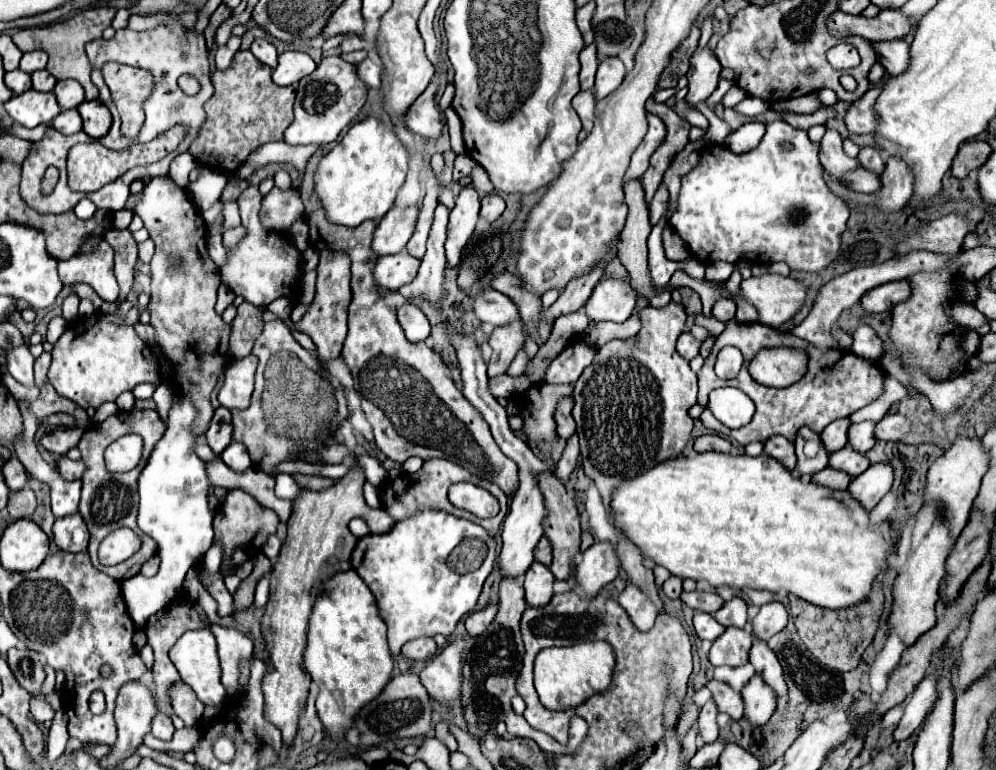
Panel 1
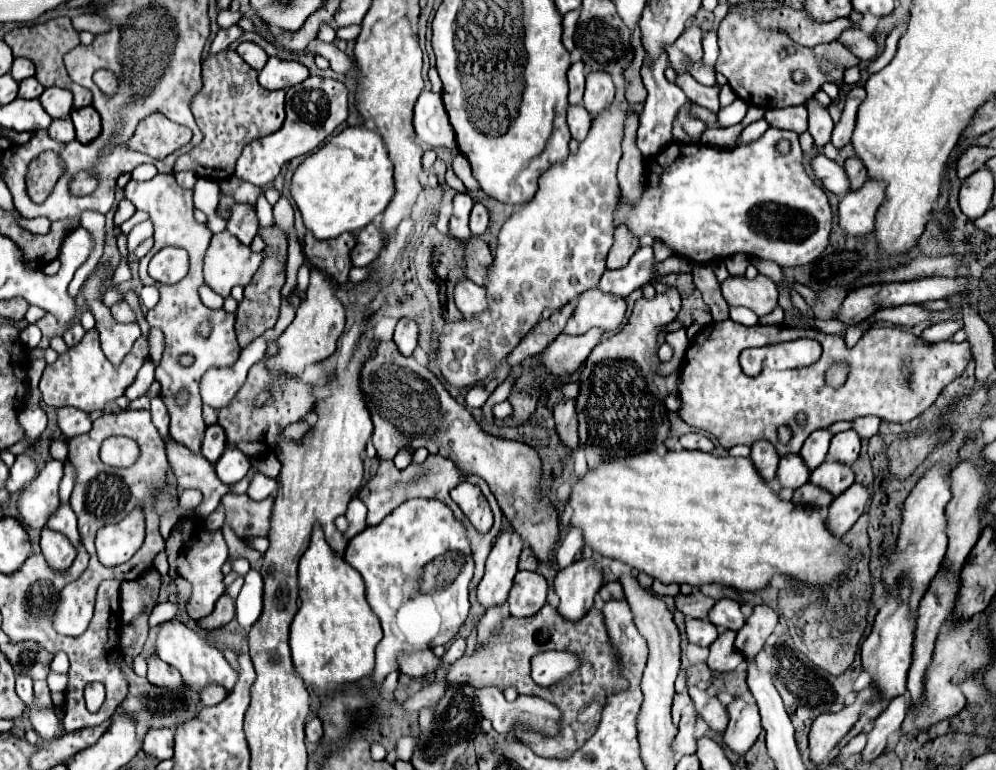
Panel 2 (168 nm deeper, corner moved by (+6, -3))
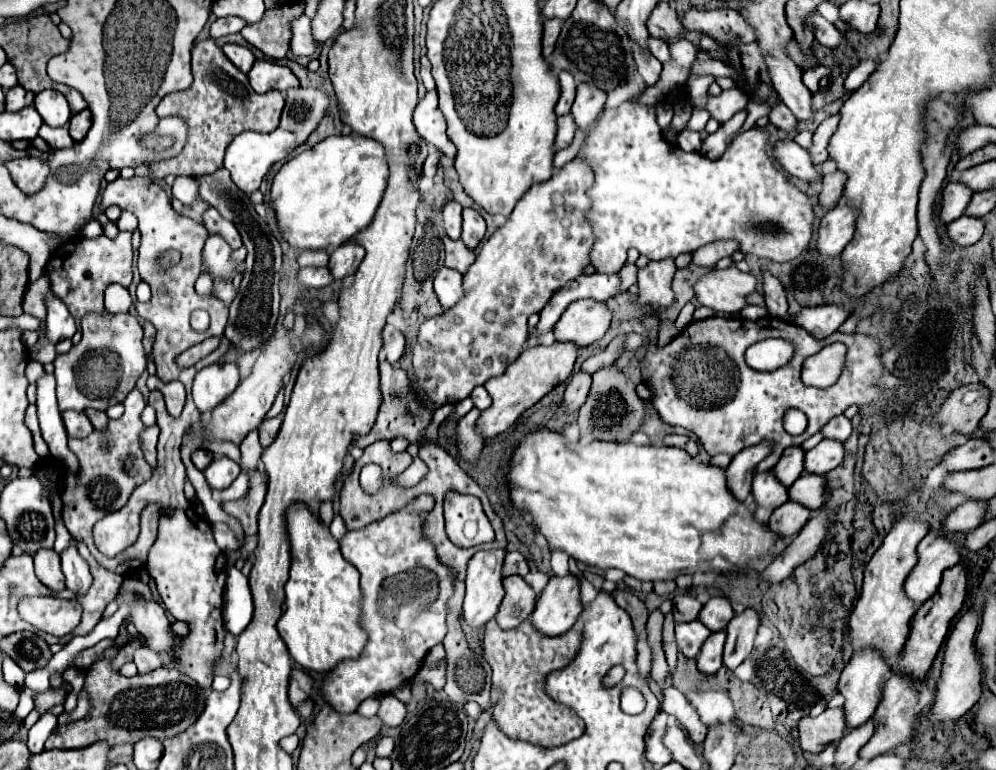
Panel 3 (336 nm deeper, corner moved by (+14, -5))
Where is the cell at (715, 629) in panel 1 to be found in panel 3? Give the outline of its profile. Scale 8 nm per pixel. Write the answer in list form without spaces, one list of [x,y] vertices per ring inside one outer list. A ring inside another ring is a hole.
[[[691,621],[691,623],[677,623],[675,625],[675,637],[677,637],[677,645],[681,647],[681,653],[689,659],[697,657],[705,639],[711,635],[711,631],[699,621]]]

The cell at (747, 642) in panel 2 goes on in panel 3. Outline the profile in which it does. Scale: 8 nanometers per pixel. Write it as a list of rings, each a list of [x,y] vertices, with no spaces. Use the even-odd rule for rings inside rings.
[[[745,609],[741,615],[735,615],[727,627],[727,643],[725,643],[725,667],[731,671],[737,669],[747,655],[753,651],[753,641],[757,637],[757,629],[761,625],[761,615],[755,609]]]

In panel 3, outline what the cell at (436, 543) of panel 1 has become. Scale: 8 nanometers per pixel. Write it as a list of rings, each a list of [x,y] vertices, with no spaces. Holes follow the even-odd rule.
[[[417,497],[403,509],[371,523],[369,527],[347,531],[347,535],[341,539],[343,557],[349,563],[353,563],[361,573],[361,591],[363,591],[361,625],[367,629],[369,641],[355,663],[351,661],[339,663],[339,667],[335,667],[323,683],[325,699],[339,713],[353,713],[363,699],[371,695],[387,695],[401,683],[411,681],[411,677],[417,673],[417,667],[421,667],[427,651],[437,643],[441,643],[443,637],[447,635],[447,601],[453,595],[455,573],[439,561],[433,541],[427,539],[425,535],[425,521],[421,513],[431,509],[433,503],[431,505],[423,503],[423,499]]]

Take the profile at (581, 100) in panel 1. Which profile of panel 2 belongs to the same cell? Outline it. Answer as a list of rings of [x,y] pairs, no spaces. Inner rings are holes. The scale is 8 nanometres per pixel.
[[[571,105],[567,109],[567,125],[569,125],[571,137],[577,139],[579,143],[587,137],[589,127],[591,127],[591,121],[593,121],[593,117],[585,111],[583,105]]]

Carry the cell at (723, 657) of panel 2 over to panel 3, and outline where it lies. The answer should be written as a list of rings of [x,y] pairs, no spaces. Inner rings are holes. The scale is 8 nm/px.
[[[717,631],[709,635],[697,659],[701,673],[715,675],[723,667],[723,645],[725,645],[725,631]]]

